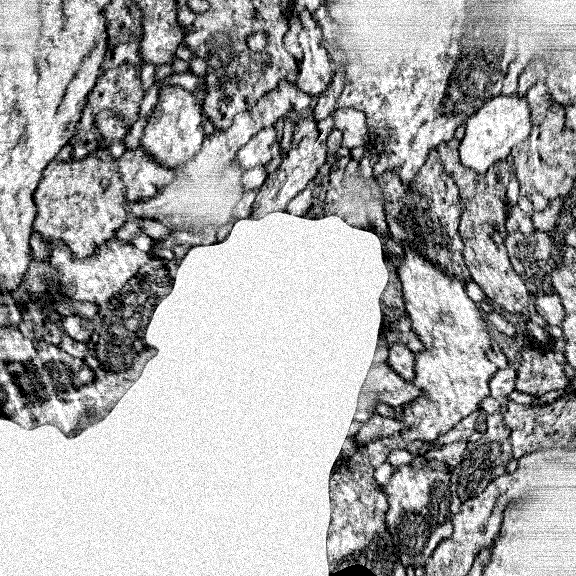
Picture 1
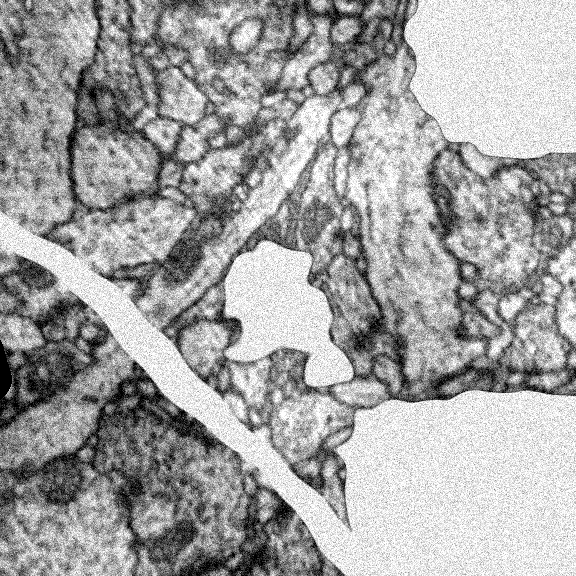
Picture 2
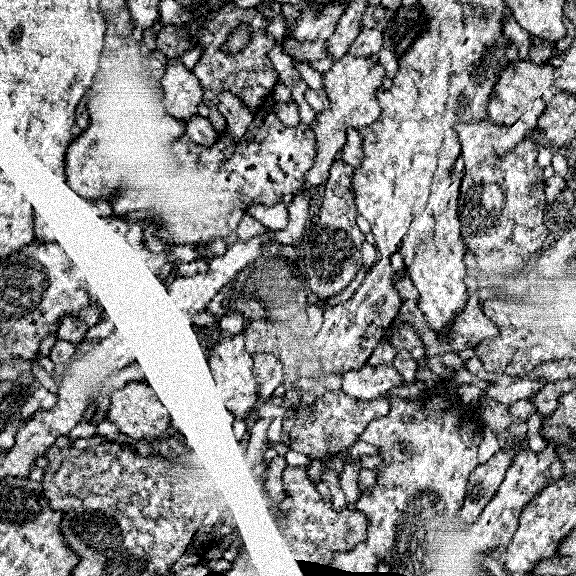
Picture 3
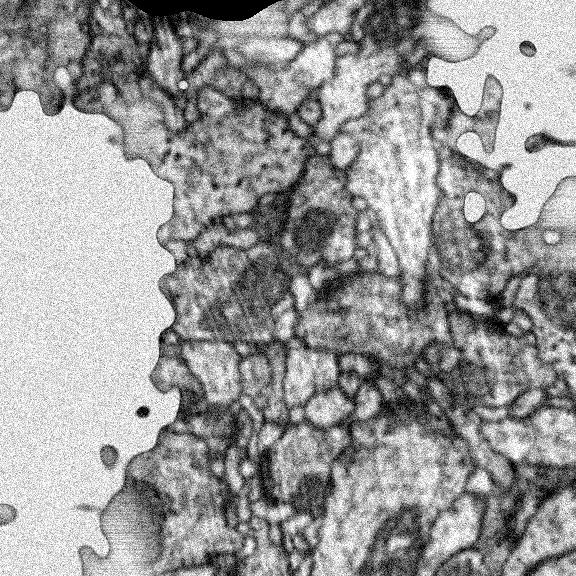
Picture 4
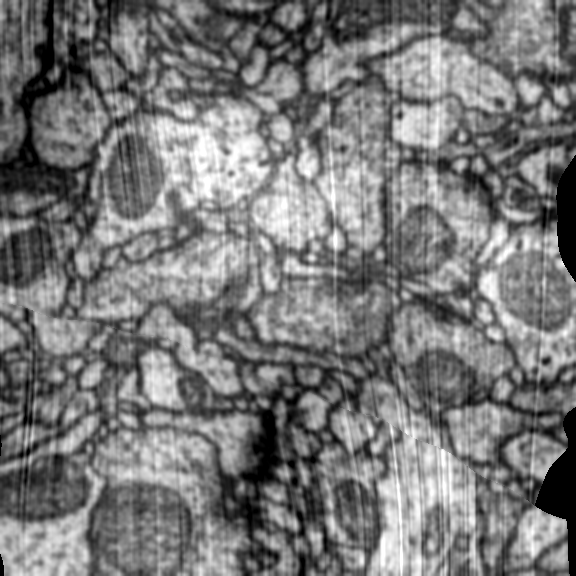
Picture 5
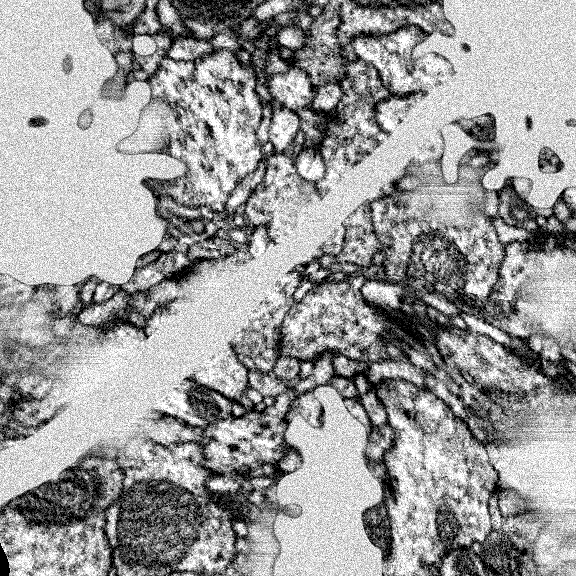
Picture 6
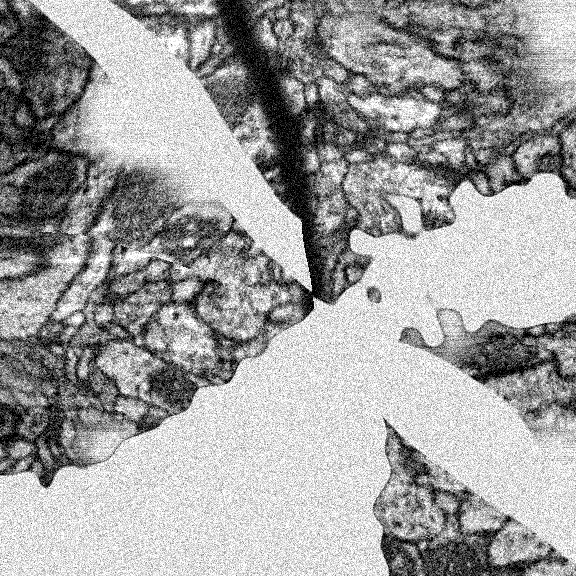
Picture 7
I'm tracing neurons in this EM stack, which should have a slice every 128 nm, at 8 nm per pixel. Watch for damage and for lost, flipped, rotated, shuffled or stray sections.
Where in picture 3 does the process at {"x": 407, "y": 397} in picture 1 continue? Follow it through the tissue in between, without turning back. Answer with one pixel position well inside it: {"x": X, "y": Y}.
{"x": 367, "y": 384}

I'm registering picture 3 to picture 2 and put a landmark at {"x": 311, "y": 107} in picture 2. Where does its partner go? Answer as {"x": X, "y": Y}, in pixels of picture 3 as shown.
{"x": 312, "y": 123}

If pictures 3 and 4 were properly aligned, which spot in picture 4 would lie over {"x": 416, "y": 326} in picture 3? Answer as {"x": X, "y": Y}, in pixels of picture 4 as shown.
{"x": 389, "y": 339}

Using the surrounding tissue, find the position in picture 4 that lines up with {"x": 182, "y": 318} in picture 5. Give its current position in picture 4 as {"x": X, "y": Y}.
{"x": 212, "y": 334}

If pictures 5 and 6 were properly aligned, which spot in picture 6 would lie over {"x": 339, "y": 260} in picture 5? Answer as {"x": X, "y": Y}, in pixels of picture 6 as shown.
{"x": 392, "y": 282}

